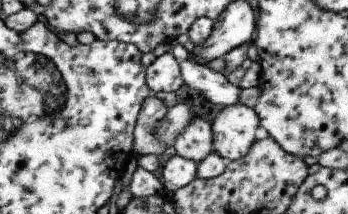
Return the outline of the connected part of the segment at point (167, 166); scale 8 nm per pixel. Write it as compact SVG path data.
M172 156L161 161L162 189L174 193L177 189L186 187L197 174L197 164L180 156Z

